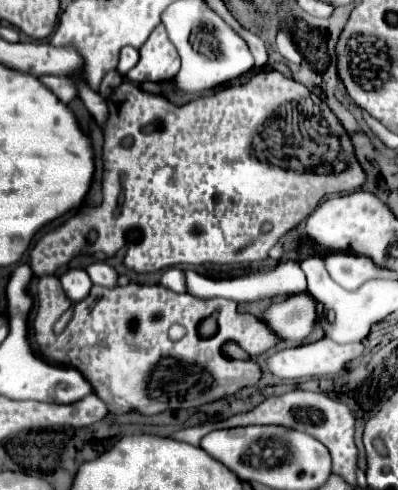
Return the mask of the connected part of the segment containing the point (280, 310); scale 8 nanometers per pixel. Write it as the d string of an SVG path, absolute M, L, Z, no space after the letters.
M297 293L279 304L273 304L261 320L267 322L281 340L299 342L316 324L316 306L317 302L311 294Z

